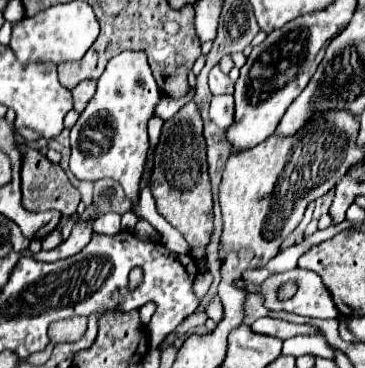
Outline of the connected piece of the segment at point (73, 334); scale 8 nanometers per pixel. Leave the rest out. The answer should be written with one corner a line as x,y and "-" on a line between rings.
75,316
52,323
48,335
52,344
75,342
79,340
87,328
87,318

